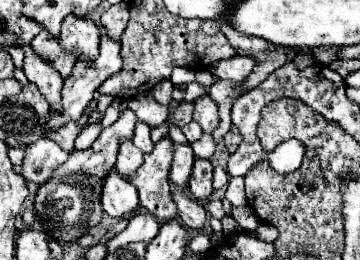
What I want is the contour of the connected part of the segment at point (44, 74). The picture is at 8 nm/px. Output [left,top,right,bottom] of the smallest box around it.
[20,44,64,108]

